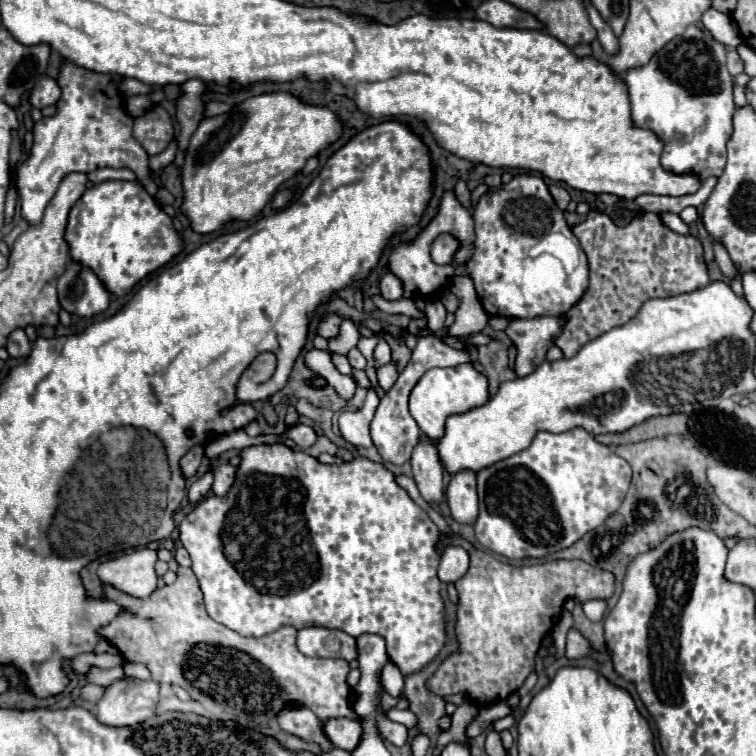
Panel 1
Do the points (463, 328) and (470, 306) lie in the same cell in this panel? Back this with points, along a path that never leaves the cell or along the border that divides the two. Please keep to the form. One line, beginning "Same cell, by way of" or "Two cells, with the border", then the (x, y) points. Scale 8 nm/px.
Same cell, by way of (465, 317)

